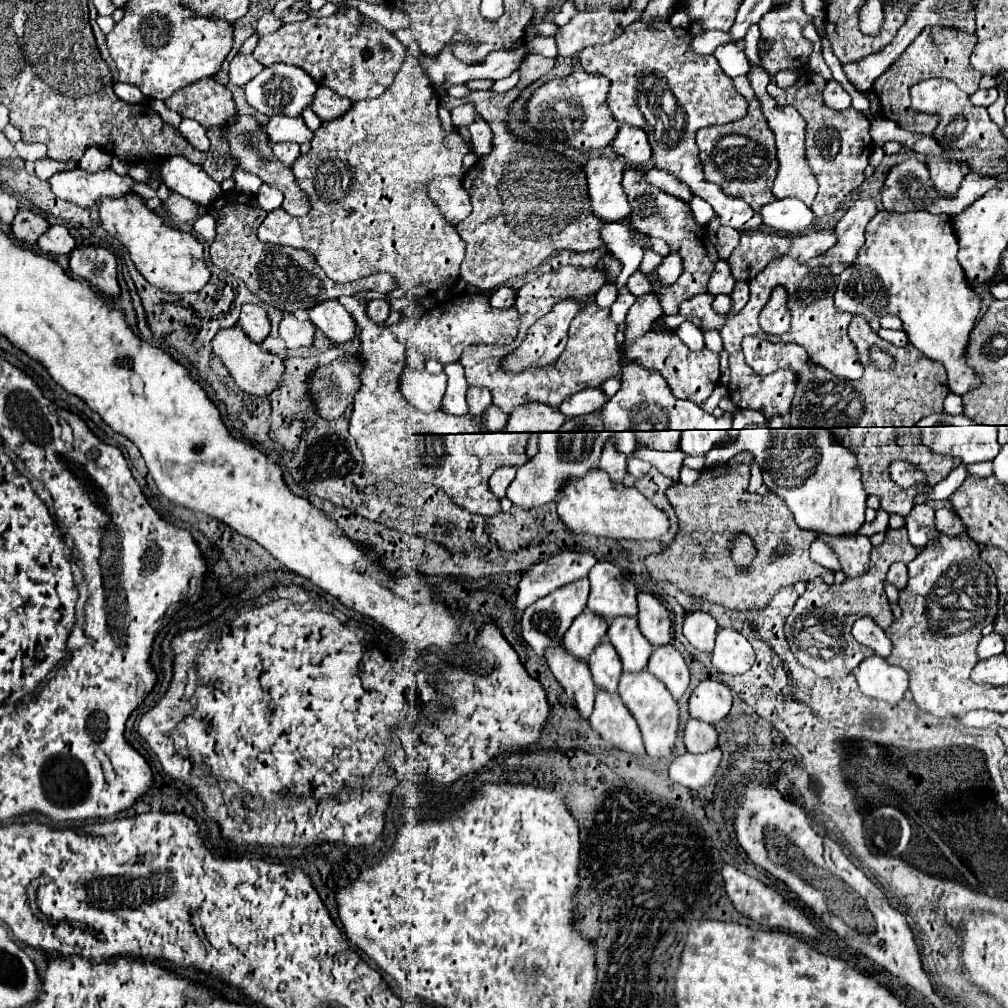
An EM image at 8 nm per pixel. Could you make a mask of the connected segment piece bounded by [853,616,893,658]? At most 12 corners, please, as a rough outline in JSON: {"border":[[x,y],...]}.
{"border":[[869,616],[853,624],[859,644],[873,648],[881,658],[893,650],[885,630]]}

